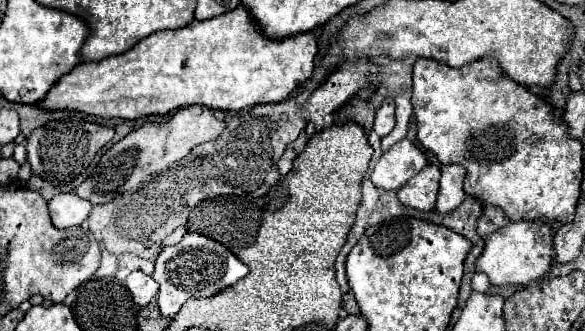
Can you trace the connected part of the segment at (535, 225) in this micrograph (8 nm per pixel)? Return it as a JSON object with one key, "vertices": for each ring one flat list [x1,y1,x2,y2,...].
{"vertices":[[509,222,507,226,499,228,499,232,493,232,485,240,483,256,475,262,477,272,485,272,489,282,495,286,503,284,527,284,529,280,541,278,553,260,553,240,551,230,545,222]]}

